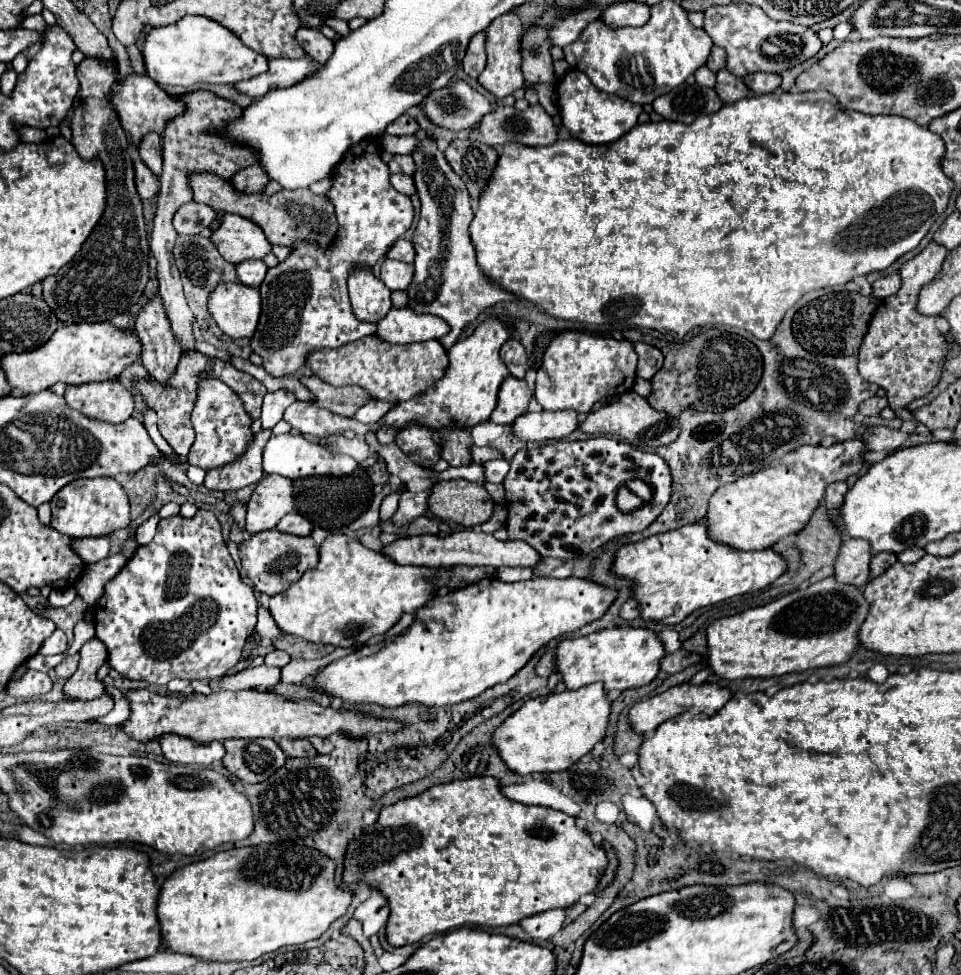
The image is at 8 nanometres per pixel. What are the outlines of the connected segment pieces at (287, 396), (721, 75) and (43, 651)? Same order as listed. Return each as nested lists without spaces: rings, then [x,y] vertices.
[[[278,389],[272,393],[266,393],[264,405],[262,405],[262,429],[272,429],[280,421],[280,411],[284,411],[288,405],[298,401],[288,389]]]
[[[728,69],[718,71],[718,83],[716,83],[716,93],[724,103],[734,103],[738,99],[748,97],[748,87],[744,85],[744,81],[740,77],[734,77],[732,73],[728,73]]]
[[[56,629],[44,643],[42,647],[38,649],[40,655],[58,655],[58,653],[64,653],[68,649],[68,643],[66,643],[66,635],[62,629]]]

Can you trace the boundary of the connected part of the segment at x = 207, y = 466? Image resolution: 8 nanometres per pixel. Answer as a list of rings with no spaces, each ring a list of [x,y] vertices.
[[[200,379],[198,399],[192,411],[192,425],[196,431],[196,441],[188,453],[188,463],[202,467],[204,471],[218,469],[220,465],[238,461],[246,453],[254,437],[250,429],[252,417],[248,417],[240,397],[220,379]]]

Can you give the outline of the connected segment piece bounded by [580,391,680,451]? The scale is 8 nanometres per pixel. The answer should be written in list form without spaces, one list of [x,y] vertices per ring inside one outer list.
[[[634,391],[624,393],[616,403],[604,405],[600,407],[596,413],[588,413],[580,425],[580,429],[584,433],[590,435],[608,435],[608,437],[616,437],[622,441],[628,441],[632,447],[636,449],[656,449],[662,445],[670,445],[672,441],[676,441],[676,437],[680,435],[680,421],[674,415],[662,413],[658,409],[654,409],[644,397],[636,395]]]

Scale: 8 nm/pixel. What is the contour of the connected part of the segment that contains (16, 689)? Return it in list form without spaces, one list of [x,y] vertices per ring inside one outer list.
[[[28,669],[28,673],[24,673],[20,681],[8,685],[8,693],[12,697],[42,697],[50,691],[52,691],[52,679],[48,677],[48,673],[32,669]]]

